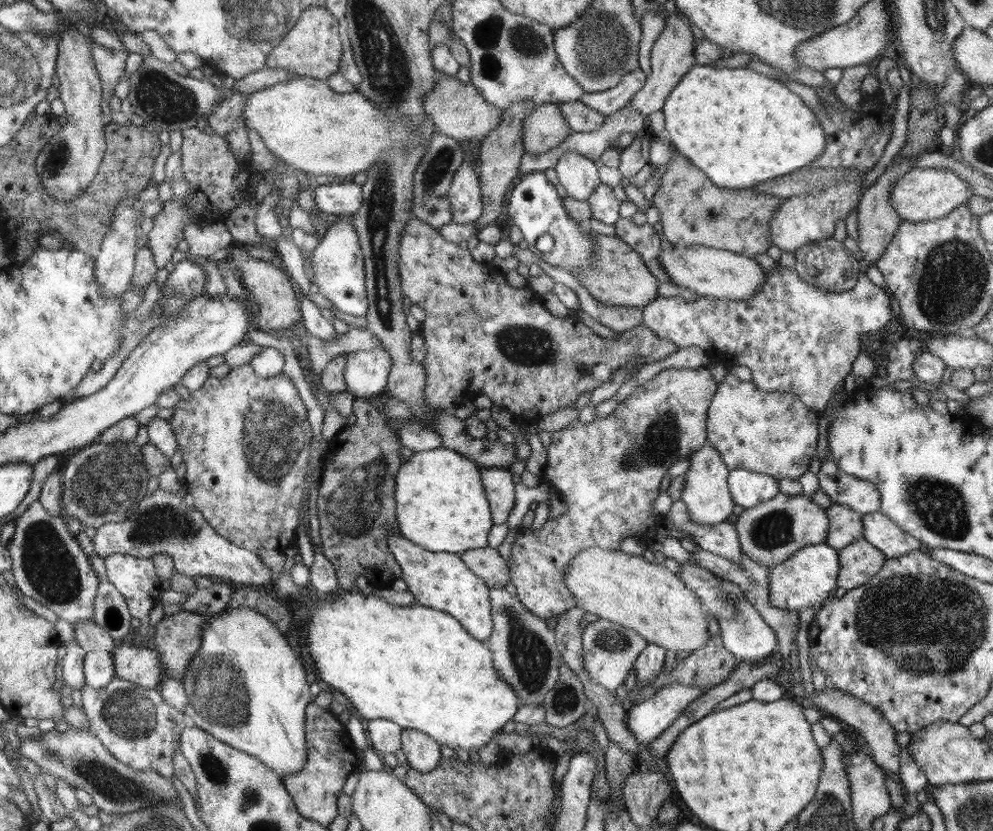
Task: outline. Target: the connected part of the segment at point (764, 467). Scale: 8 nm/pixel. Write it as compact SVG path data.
M726 368L728 373L722 382L718 383L717 391L715 392L713 401L710 403L710 408L708 408L707 414L707 441L710 442L710 445L713 448L716 448L716 451L720 453L722 457L722 462L725 466L728 467L728 470L732 469L748 469L752 472L764 473L774 477L777 481L791 478L798 479L810 466L810 460L812 456L816 455L816 450L818 448L818 439L820 438L820 422L818 421L819 412L809 409L799 398L798 396L792 394L792 392L780 392L778 395L768 395L766 392L762 392L759 388L756 388L755 384L751 382L742 382L739 380L735 374L729 372L730 368Z

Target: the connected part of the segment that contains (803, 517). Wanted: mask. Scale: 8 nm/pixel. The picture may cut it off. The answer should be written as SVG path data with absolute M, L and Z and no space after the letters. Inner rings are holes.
M779 492L772 500L743 509L734 525L740 535L743 554L774 567L806 545L824 543L830 528L830 517L826 509L808 499L808 495Z

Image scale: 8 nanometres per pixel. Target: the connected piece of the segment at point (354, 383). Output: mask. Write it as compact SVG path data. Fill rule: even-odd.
M378 342L373 350L345 354L346 391L356 397L374 397L385 393L392 358L385 345Z

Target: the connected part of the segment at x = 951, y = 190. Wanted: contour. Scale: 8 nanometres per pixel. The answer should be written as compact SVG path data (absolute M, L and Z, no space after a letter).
M914 168L898 177L890 189L890 206L904 221L919 223L943 218L952 209L966 203L974 194L972 186L946 168Z

